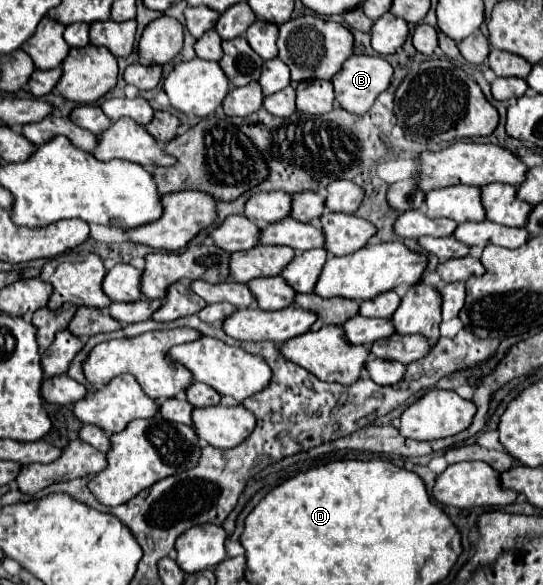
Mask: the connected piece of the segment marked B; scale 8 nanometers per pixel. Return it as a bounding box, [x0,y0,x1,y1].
[331,55,393,115]

